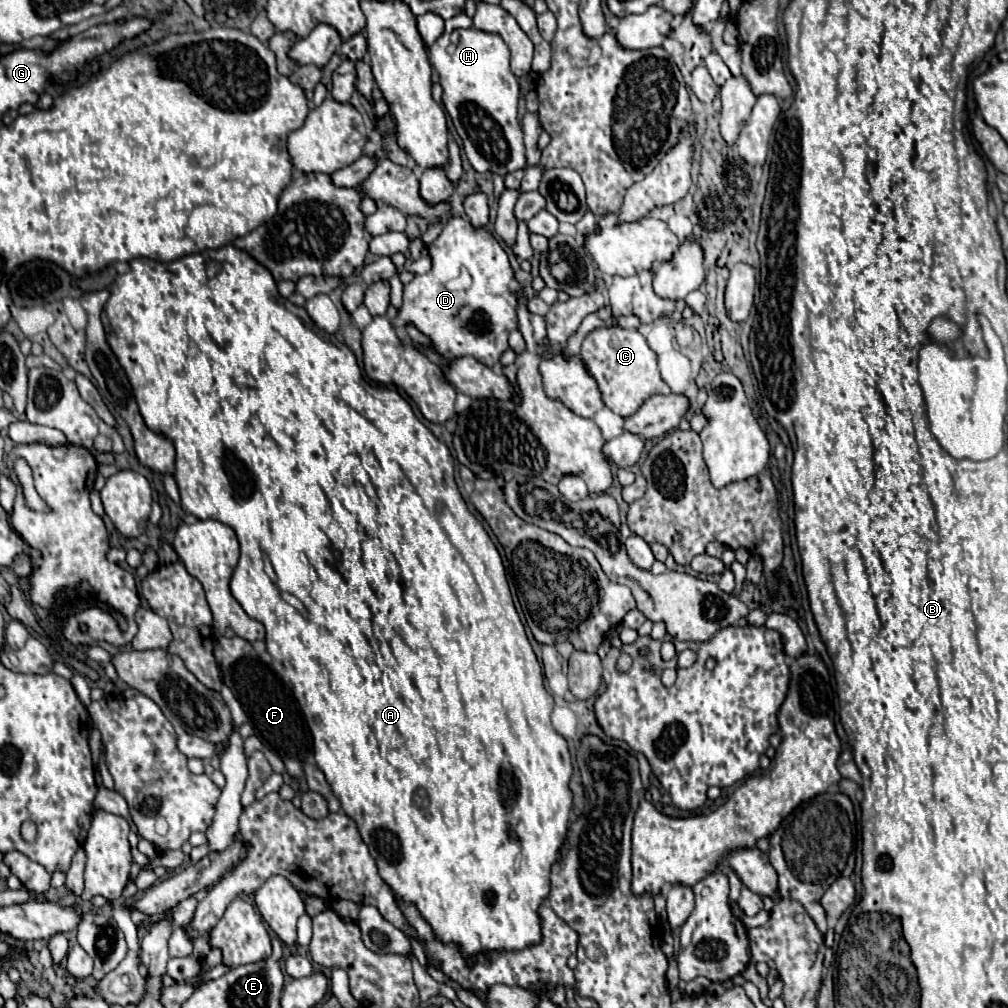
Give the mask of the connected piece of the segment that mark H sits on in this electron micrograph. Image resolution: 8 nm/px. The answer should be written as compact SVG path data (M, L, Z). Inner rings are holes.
M454 29L430 47L430 63L440 75L442 103L462 139L466 157L478 173L508 175L526 169L524 131L518 121L520 89L510 71L510 49L502 37L478 29Z

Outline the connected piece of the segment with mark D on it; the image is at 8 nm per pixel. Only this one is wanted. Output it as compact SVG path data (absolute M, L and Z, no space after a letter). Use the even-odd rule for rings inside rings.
M450 217L436 241L428 245L432 269L404 287L404 301L394 319L394 327L402 331L412 323L430 339L430 347L442 357L470 355L486 367L500 363L500 355L508 349L508 335L518 327L518 301L522 285L510 265L508 253L486 231L474 229L462 217Z

